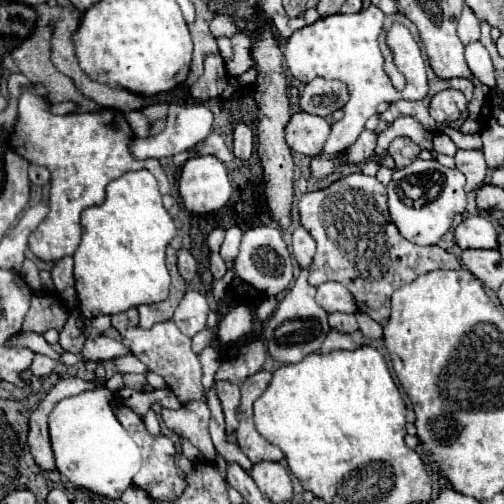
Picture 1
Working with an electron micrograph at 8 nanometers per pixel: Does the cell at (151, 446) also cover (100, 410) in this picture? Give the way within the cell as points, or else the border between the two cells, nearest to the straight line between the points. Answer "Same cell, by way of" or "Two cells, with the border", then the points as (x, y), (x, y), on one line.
Two cells, with the border (115, 395), (113, 396), (111, 406), (115, 410), (116, 419), (119, 419), (122, 427), (133, 436), (135, 445)

